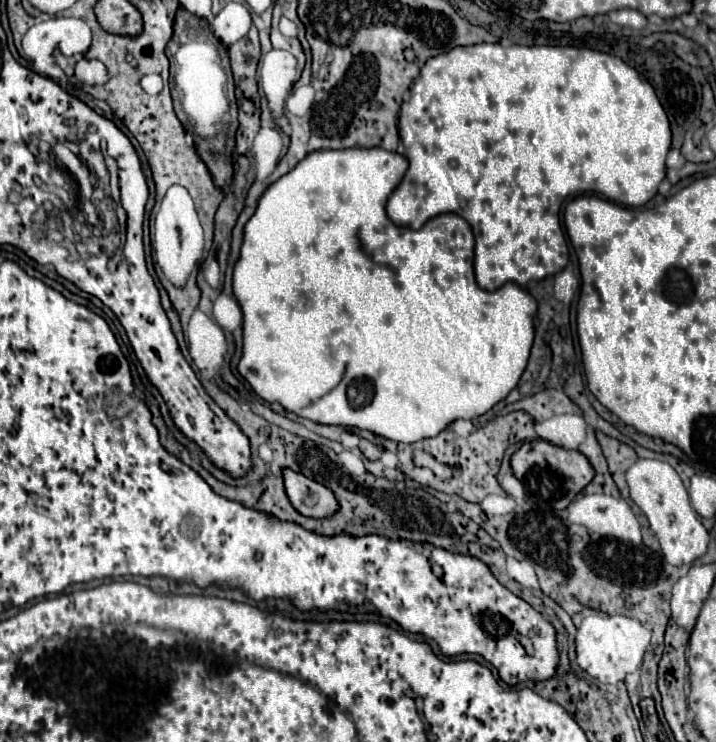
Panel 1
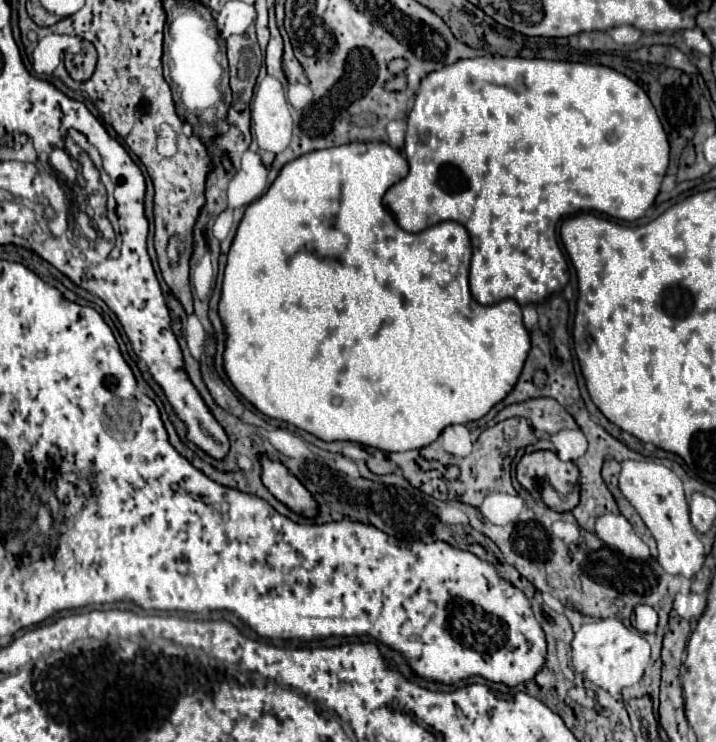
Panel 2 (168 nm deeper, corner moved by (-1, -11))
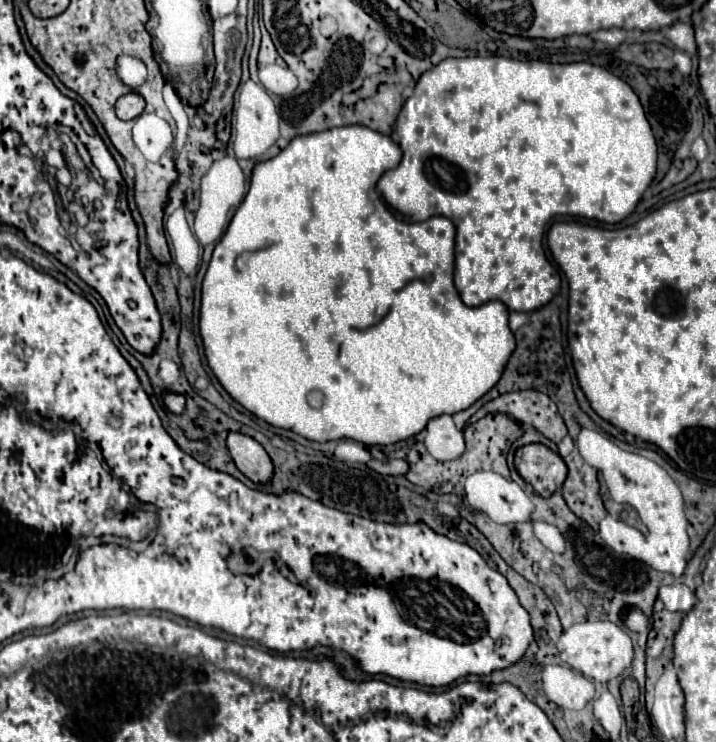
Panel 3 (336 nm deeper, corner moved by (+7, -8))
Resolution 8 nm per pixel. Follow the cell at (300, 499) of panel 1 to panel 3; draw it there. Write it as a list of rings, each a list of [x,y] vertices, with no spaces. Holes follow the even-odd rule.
[[[230,432],[226,438],[232,460],[238,470],[256,484],[270,484],[274,476],[274,464],[266,450],[250,436]]]

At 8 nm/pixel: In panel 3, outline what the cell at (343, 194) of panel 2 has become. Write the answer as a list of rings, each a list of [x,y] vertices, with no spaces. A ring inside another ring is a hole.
[[[360,124],[296,136],[276,158],[258,162],[254,166],[250,190],[244,202],[240,204],[240,208],[236,210],[234,218],[230,220],[226,234],[214,248],[202,284],[202,308],[200,308],[200,334],[204,340],[208,366],[212,368],[224,390],[236,402],[240,402],[246,410],[250,410],[252,414],[256,414],[258,418],[266,420],[276,428],[292,430],[314,442],[350,438],[366,446],[396,444],[400,440],[406,440],[422,432],[428,420],[436,416],[456,414],[470,408],[478,398],[482,398],[490,388],[496,386],[496,380],[500,380],[504,366],[516,348],[514,334],[508,326],[506,304],[500,304],[496,300],[470,308],[460,300],[454,288],[454,242],[456,242],[454,224],[444,216],[434,216],[424,222],[408,224],[396,220],[392,212],[386,212],[386,204],[376,192],[376,182],[386,170],[396,168],[400,164],[400,158],[402,158],[402,150],[396,142]],[[374,252],[376,252],[376,260],[374,260]],[[280,260],[282,264],[286,262],[286,266],[280,266]],[[292,262],[298,262],[300,266]],[[356,272],[360,272],[360,280],[350,278]],[[362,280],[366,280],[368,284],[362,284]],[[312,392],[318,392],[322,396],[322,402],[316,408],[310,402]]]

